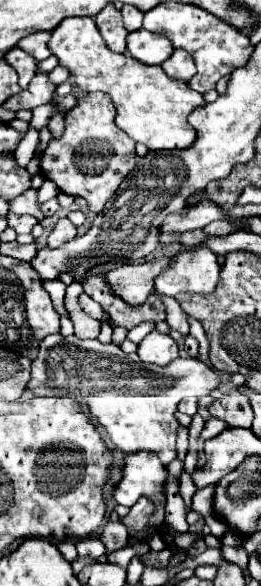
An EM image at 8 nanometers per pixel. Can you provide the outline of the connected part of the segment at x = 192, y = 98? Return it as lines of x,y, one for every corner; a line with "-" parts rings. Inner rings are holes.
93,17
63,19
51,33
49,47
59,63
71,71
73,79
77,79
81,91
103,91
111,95
117,109
117,127
133,141
143,143
149,151
189,149
193,145
197,133
187,117
197,107
205,105
203,95
187,87
185,81
167,77
161,67
145,65
133,57
125,57
125,53
107,49

